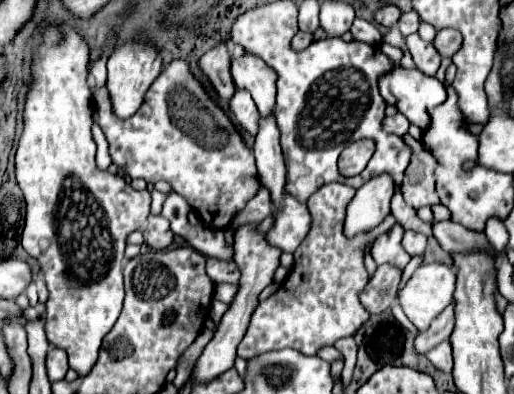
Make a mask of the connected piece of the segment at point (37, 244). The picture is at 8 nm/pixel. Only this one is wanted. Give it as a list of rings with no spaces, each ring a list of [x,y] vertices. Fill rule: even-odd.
[[[60,25],[48,27],[48,31],[44,33],[44,39],[42,39],[42,45],[36,51],[32,75],[34,75],[34,81],[28,87],[26,109],[24,109],[24,133],[20,137],[20,145],[16,151],[16,179],[18,179],[18,185],[20,185],[24,199],[26,199],[26,225],[24,225],[24,233],[22,233],[22,247],[26,249],[28,255],[38,259],[40,273],[44,273],[44,281],[46,281],[46,287],[50,291],[50,297],[46,301],[46,337],[52,345],[56,345],[68,353],[70,367],[76,369],[80,377],[84,377],[94,367],[102,339],[114,327],[114,323],[122,311],[122,299],[124,299],[122,267],[126,261],[126,257],[124,257],[126,239],[132,231],[138,229],[138,223],[144,223],[148,219],[148,215],[150,215],[150,191],[148,189],[136,191],[136,189],[132,189],[132,185],[124,177],[114,175],[106,169],[98,169],[98,165],[96,165],[96,145],[94,145],[92,133],[90,133],[90,127],[94,121],[94,101],[92,101],[92,91],[86,83],[86,77],[88,77],[88,45],[74,29],[64,27],[64,25],[62,27]]]

